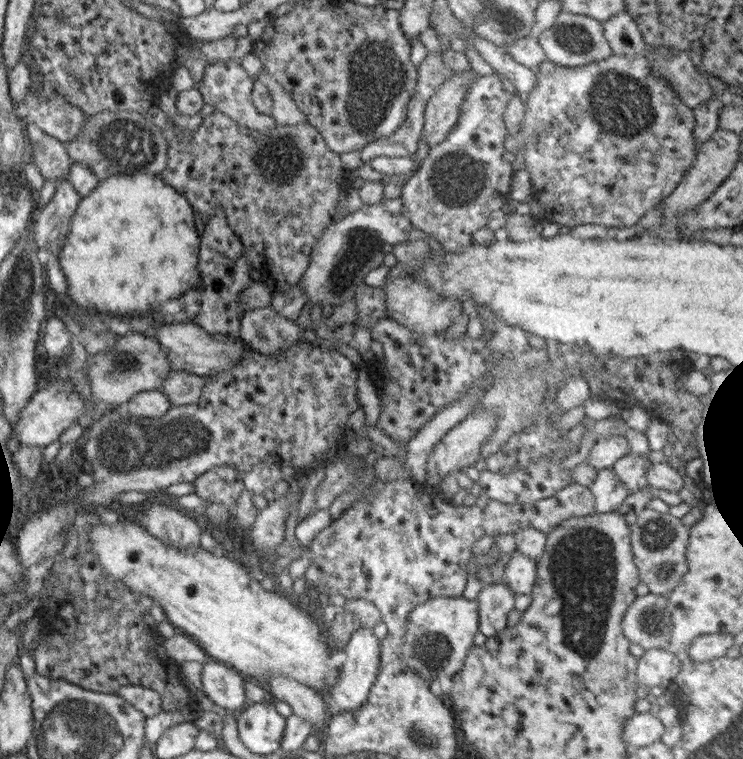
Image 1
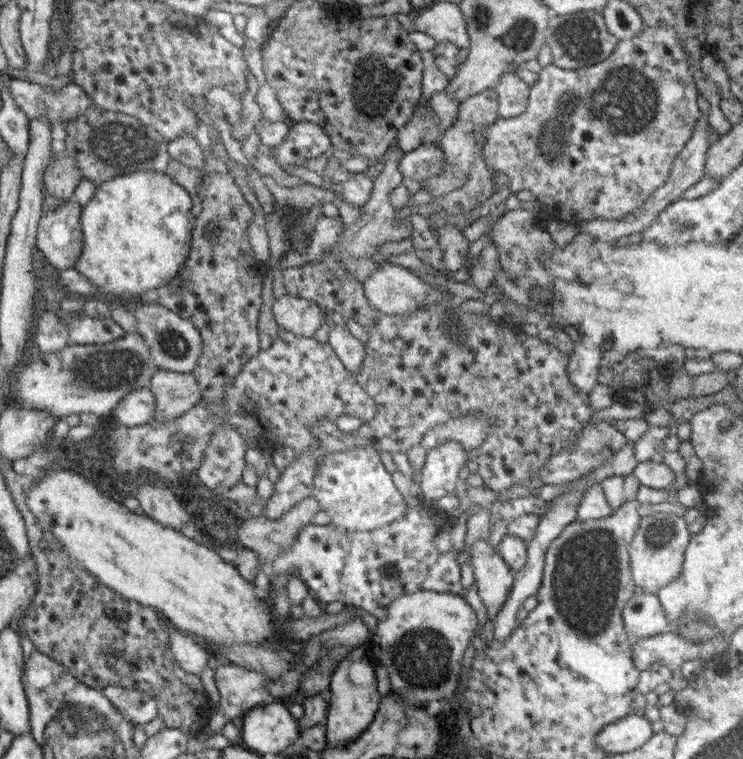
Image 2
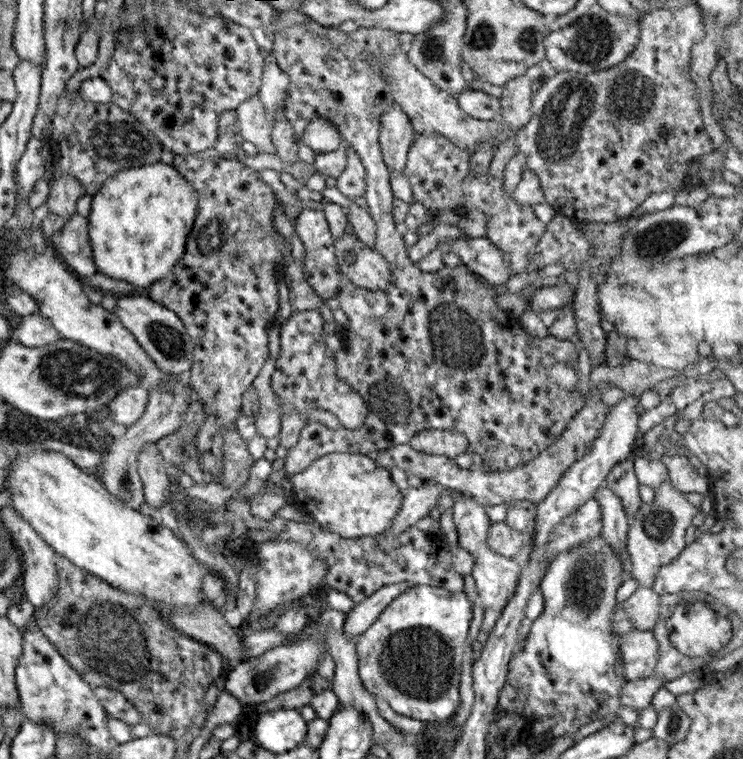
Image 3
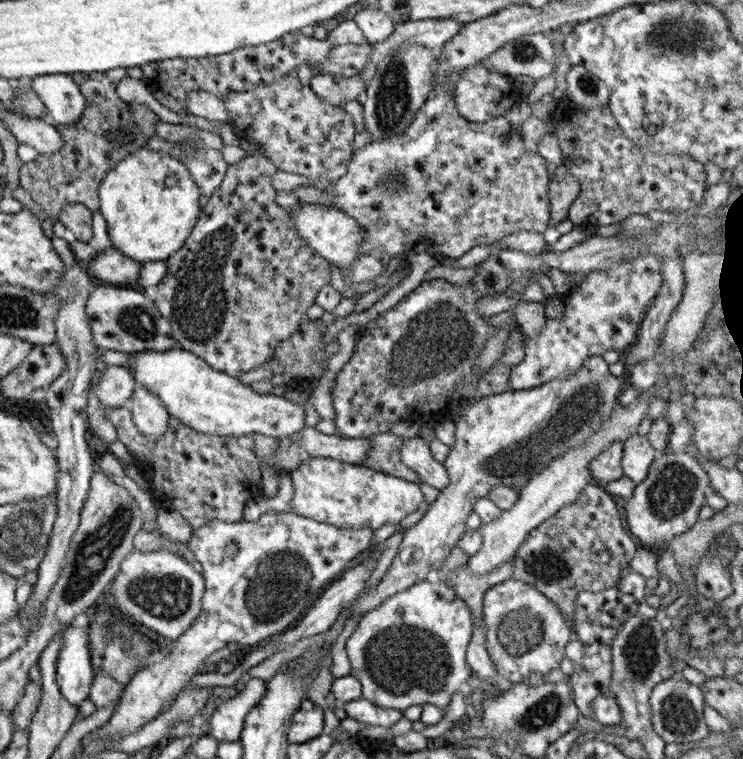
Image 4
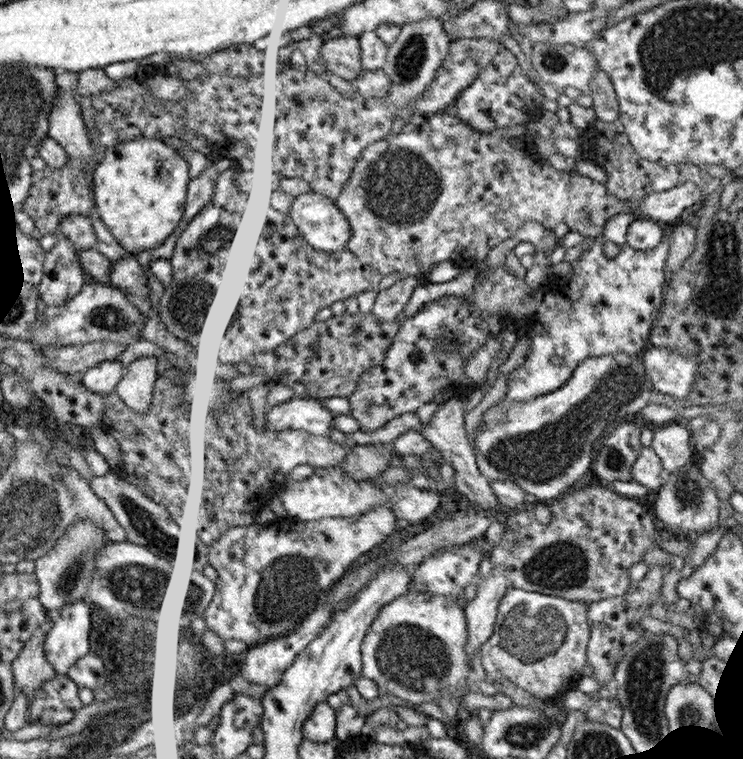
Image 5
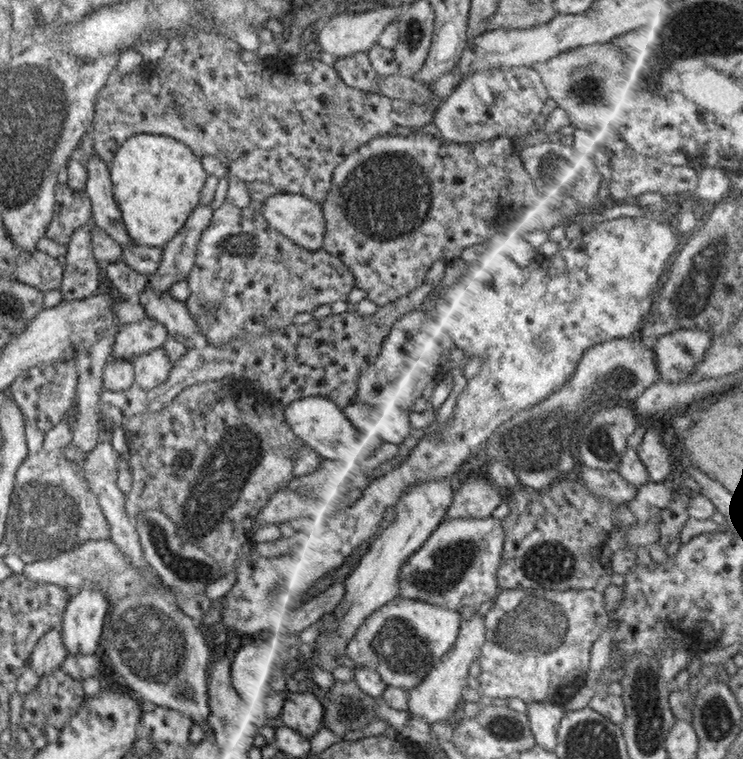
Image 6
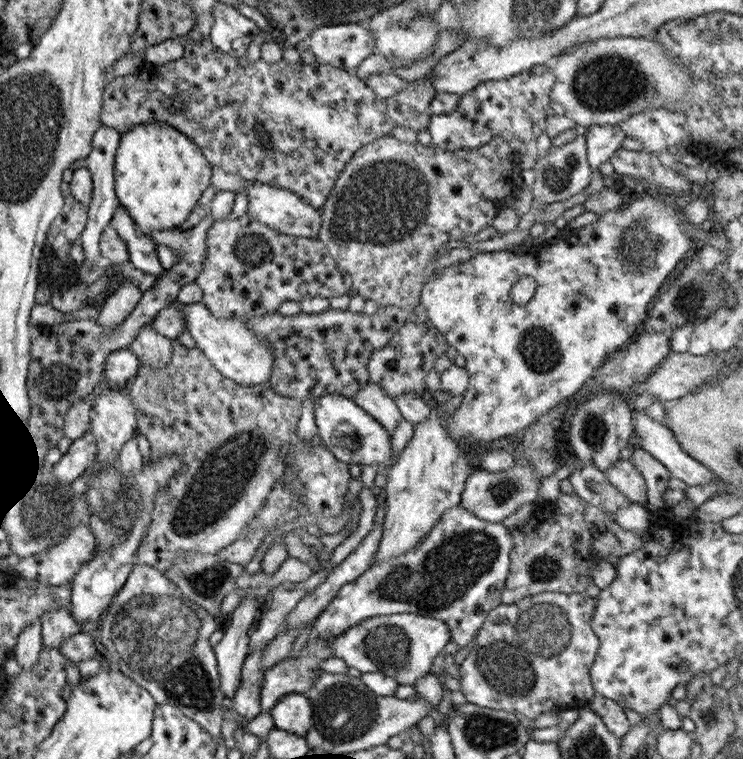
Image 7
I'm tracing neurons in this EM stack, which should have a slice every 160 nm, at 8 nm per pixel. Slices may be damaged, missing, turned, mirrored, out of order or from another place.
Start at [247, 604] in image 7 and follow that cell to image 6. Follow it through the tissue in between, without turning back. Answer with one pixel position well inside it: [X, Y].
[227, 713]

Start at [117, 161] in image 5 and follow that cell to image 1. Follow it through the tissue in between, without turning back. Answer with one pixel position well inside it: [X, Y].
[132, 245]

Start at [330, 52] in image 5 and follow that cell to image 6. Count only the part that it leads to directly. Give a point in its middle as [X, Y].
[356, 70]

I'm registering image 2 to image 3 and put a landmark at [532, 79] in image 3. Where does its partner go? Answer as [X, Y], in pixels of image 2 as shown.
[532, 79]

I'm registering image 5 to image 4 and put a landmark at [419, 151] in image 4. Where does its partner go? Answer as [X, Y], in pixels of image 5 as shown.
[429, 153]

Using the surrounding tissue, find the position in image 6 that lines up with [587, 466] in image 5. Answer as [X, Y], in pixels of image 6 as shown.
[575, 460]

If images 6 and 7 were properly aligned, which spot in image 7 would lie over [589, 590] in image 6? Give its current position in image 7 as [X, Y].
[587, 594]

